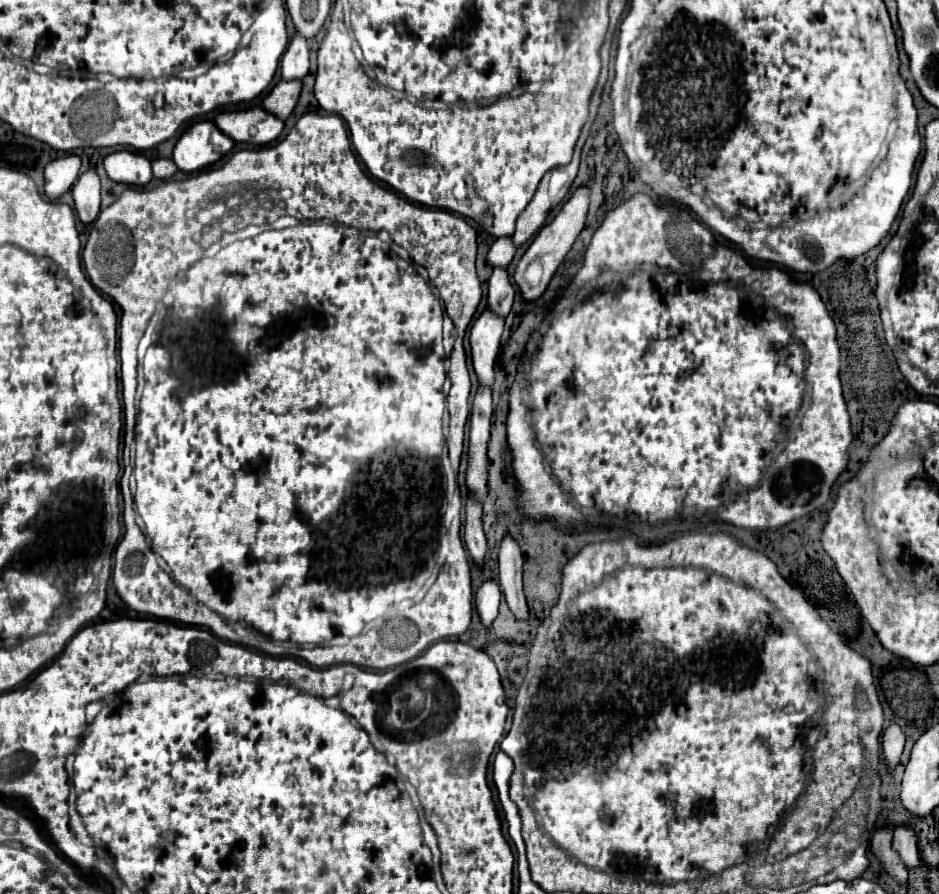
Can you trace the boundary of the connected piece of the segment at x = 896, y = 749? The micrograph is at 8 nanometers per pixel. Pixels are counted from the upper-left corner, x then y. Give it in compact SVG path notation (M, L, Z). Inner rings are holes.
M890 724L882 734L882 754L884 754L884 766L892 774L900 762L904 750L904 732L898 724Z

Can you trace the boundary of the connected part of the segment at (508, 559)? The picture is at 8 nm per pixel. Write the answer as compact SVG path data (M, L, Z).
M504 536L502 540L498 562L500 562L498 580L500 580L502 592L506 596L506 602L512 614L518 620L528 620L530 610L528 610L524 590L522 590L522 554L520 554L518 544L510 536Z

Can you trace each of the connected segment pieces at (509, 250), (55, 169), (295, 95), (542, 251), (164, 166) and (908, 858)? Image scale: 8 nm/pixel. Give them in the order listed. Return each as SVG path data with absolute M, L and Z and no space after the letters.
M502 236L492 244L492 248L488 252L488 262L494 268L496 266L508 266L516 254L516 248L518 246L512 242L512 236Z
M76 154L52 160L46 166L46 184L44 184L46 194L50 198L62 196L76 182L78 172L80 172L80 156Z
M282 80L262 100L262 106L264 106L264 110L272 112L274 116L286 120L290 116L290 112L294 110L294 106L300 98L300 92L302 92L300 80Z
M580 186L572 198L562 206L562 210L558 212L558 216L540 230L540 234L534 238L534 242L530 244L530 248L524 252L522 260L518 262L518 268L514 272L514 282L518 286L518 290L522 292L524 300L536 300L544 294L548 282L552 280L556 268L560 266L560 262L564 260L564 256L568 254L568 250L572 248L574 240L578 238L578 234L584 230L584 222L586 222L586 214L588 214L588 206L590 206L590 188L588 186Z
M154 158L152 170L156 178L170 178L176 172L176 164L172 158Z
M896 826L894 828L894 850L900 854L906 868L912 868L918 864L916 832L910 826Z

